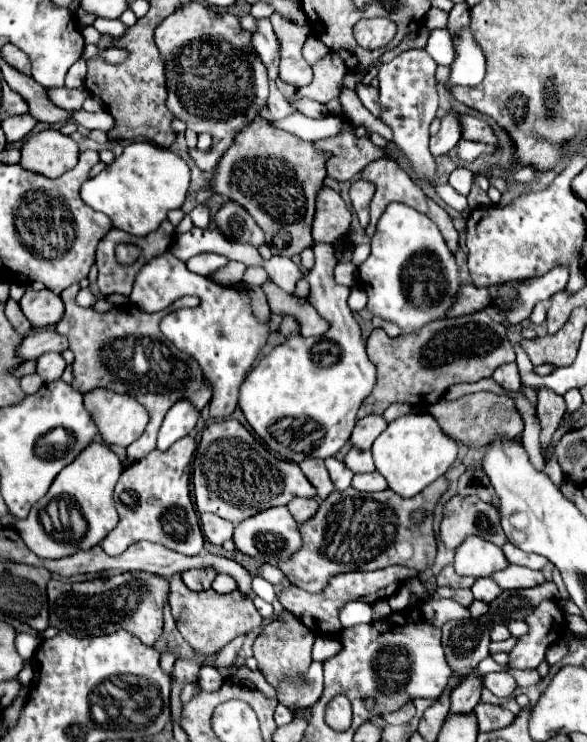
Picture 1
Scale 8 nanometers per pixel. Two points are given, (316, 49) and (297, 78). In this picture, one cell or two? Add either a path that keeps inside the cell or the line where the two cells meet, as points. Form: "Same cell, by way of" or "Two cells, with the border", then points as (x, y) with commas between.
Two cells, with the border (311, 32), (308, 35), (306, 42), (304, 43), (302, 53), (304, 59), (312, 66)

